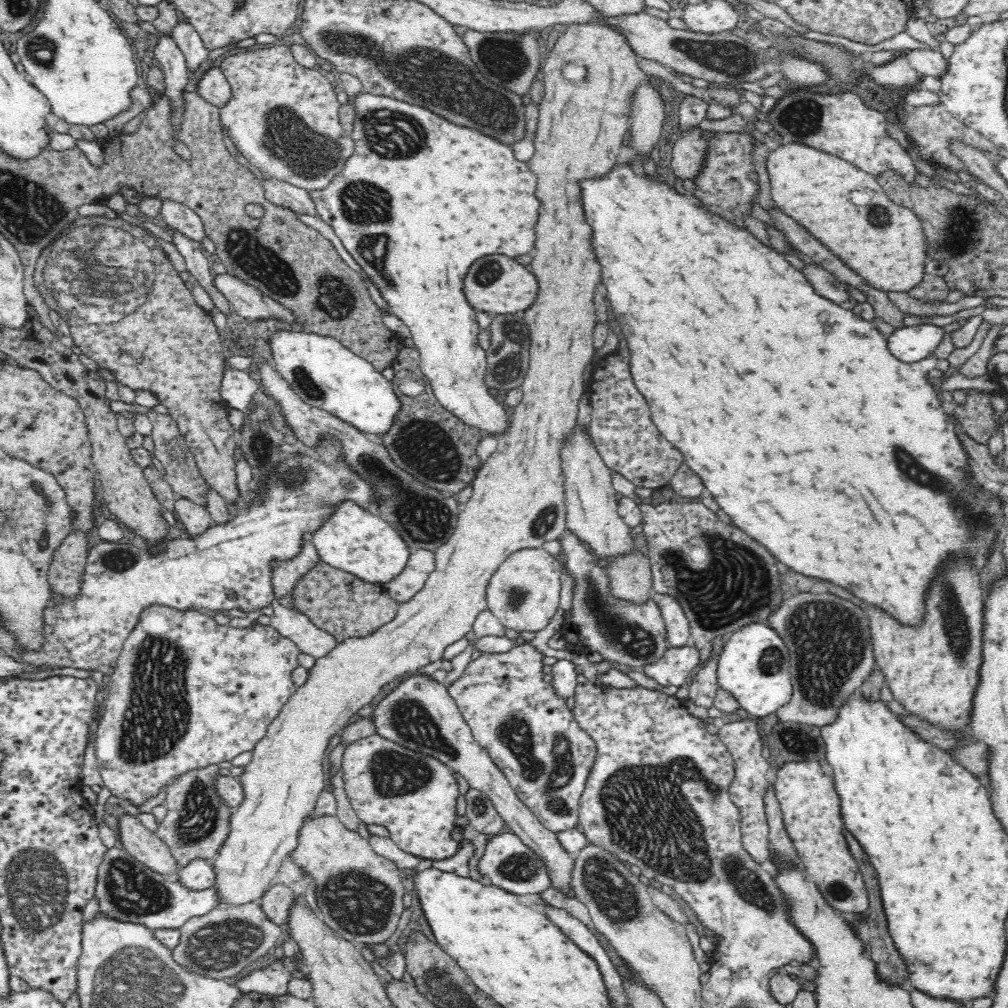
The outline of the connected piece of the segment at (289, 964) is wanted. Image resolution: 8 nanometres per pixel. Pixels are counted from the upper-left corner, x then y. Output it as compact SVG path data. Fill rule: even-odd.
M299 948L293 957L284 955L264 968L250 970L244 978L236 980L236 987L242 993L259 992L278 997L287 995L290 982L298 968L303 966L302 962L302 951Z

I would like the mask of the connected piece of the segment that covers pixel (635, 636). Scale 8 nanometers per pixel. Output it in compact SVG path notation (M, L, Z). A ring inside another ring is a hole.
M566 530L558 542L562 548L560 554L564 559L564 571L573 582L572 604L560 631L566 639L566 648L586 653L596 652L603 660L640 671L643 671L644 666L660 662L671 646L668 644L664 617L655 598L651 596L638 604L614 596L608 566L598 564L598 556L583 538L572 530Z

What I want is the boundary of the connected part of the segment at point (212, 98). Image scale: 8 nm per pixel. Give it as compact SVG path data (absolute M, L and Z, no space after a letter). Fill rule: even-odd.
M207 67L201 75L196 92L220 109L230 102L233 91L219 67Z

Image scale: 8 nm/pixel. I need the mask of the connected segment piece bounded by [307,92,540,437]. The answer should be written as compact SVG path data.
M363 92L350 99L350 103L355 108L353 132L350 134L355 144L355 152L327 187L322 190L307 191L314 203L316 216L320 216L320 220L324 220L326 224L332 226L336 238L342 242L346 252L354 258L354 262L362 268L363 272L374 280L380 295L390 306L389 312L400 318L410 329L415 349L419 352L420 373L423 374L427 386L443 409L459 418L466 426L480 430L481 433L485 433L489 437L502 437L511 429L512 415L510 416L506 412L502 401L490 394L490 387L486 382L487 349L484 349L479 343L479 334L482 328L476 318L477 310L468 303L464 294L464 278L466 278L470 266L476 260L480 260L482 256L504 254L504 256L516 258L516 256L528 254L534 248L534 226L538 222L538 210L540 210L540 200L536 198L538 178L530 172L526 162L520 162L514 158L512 148L508 148L500 141L480 134L480 132L448 124L448 120L436 118L432 112L420 110L418 106L408 106L408 104L392 98Z

